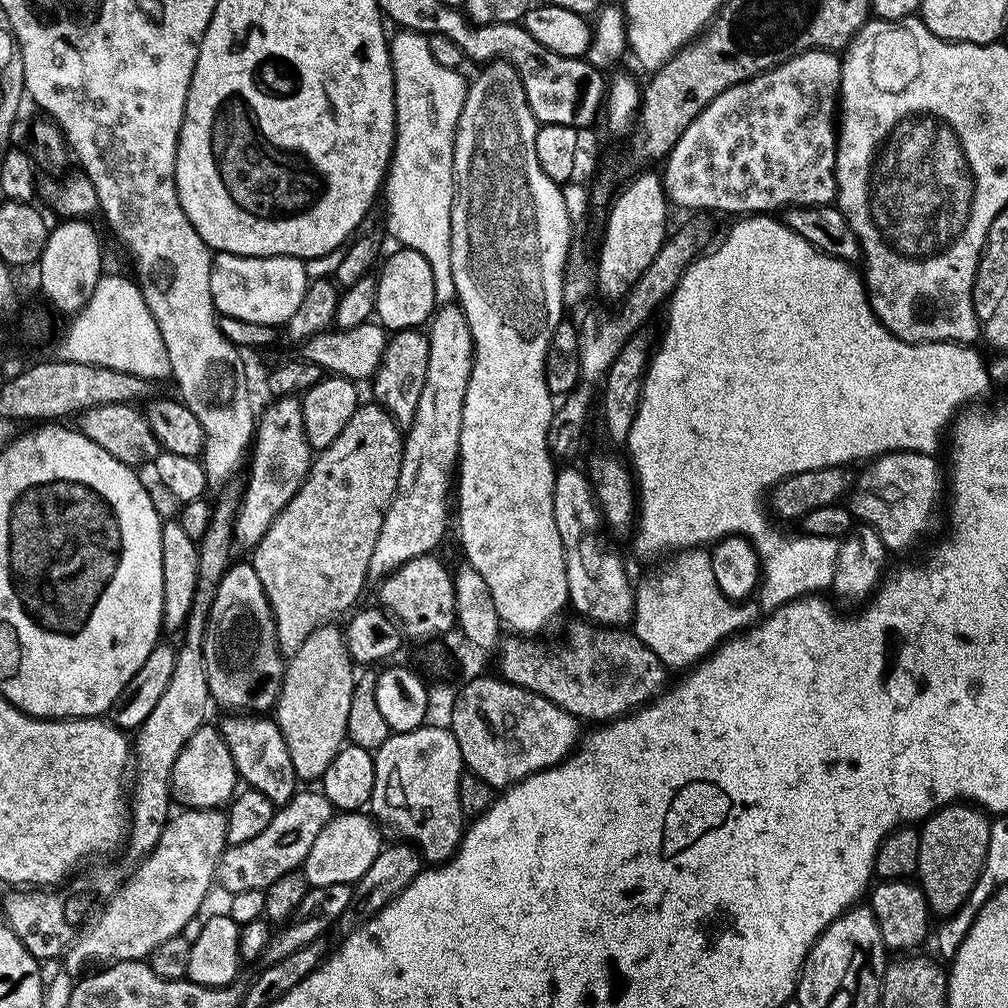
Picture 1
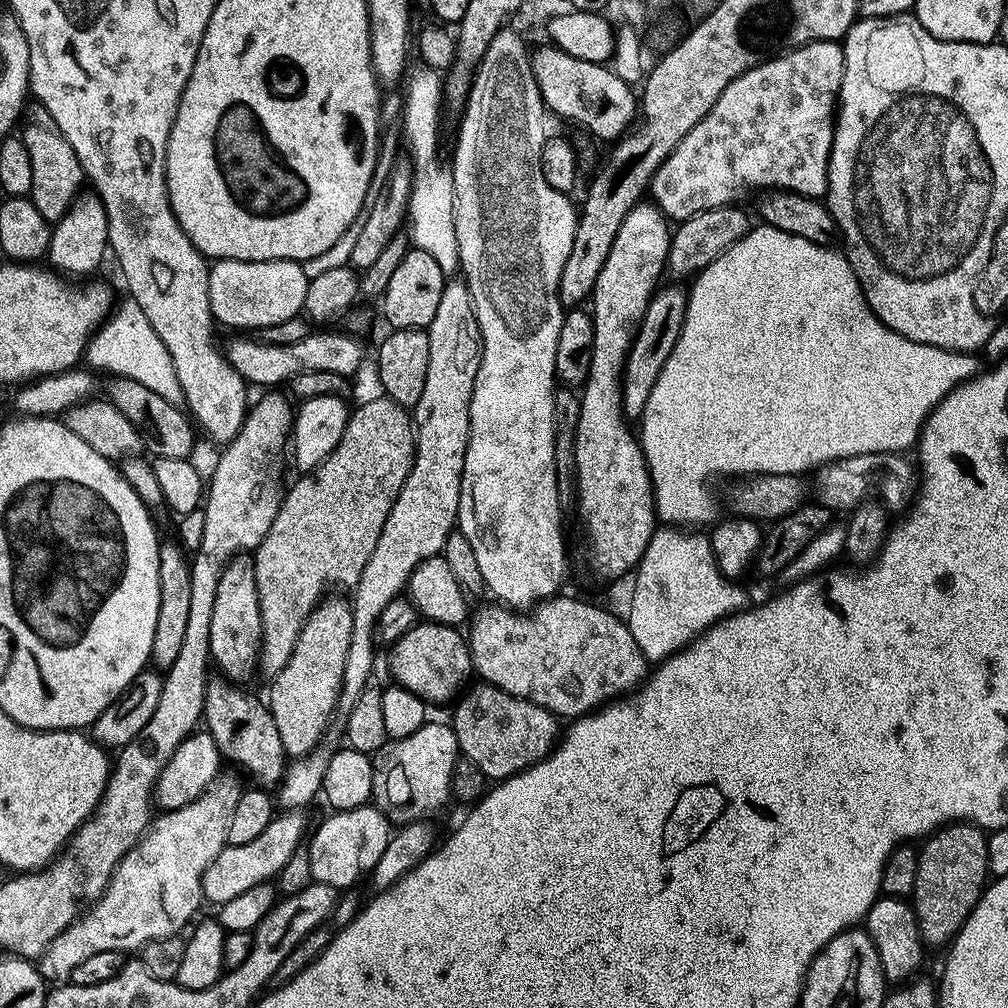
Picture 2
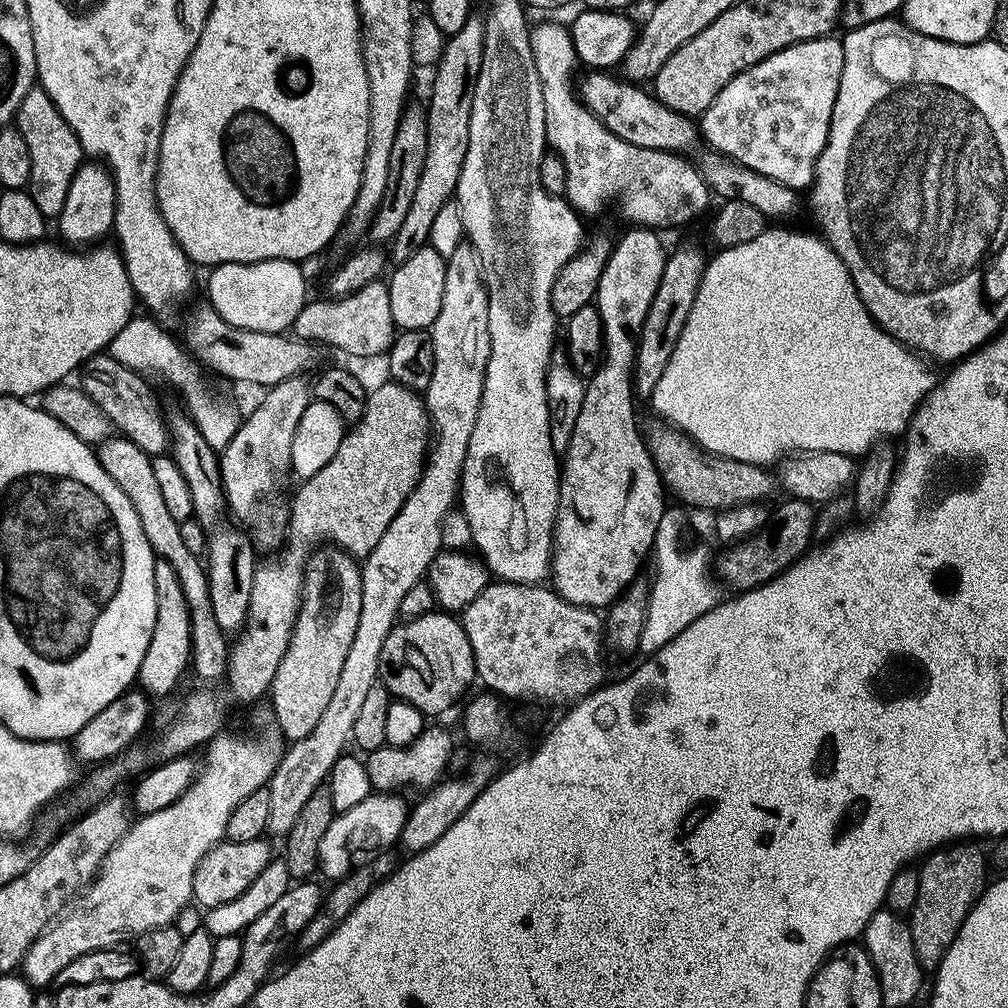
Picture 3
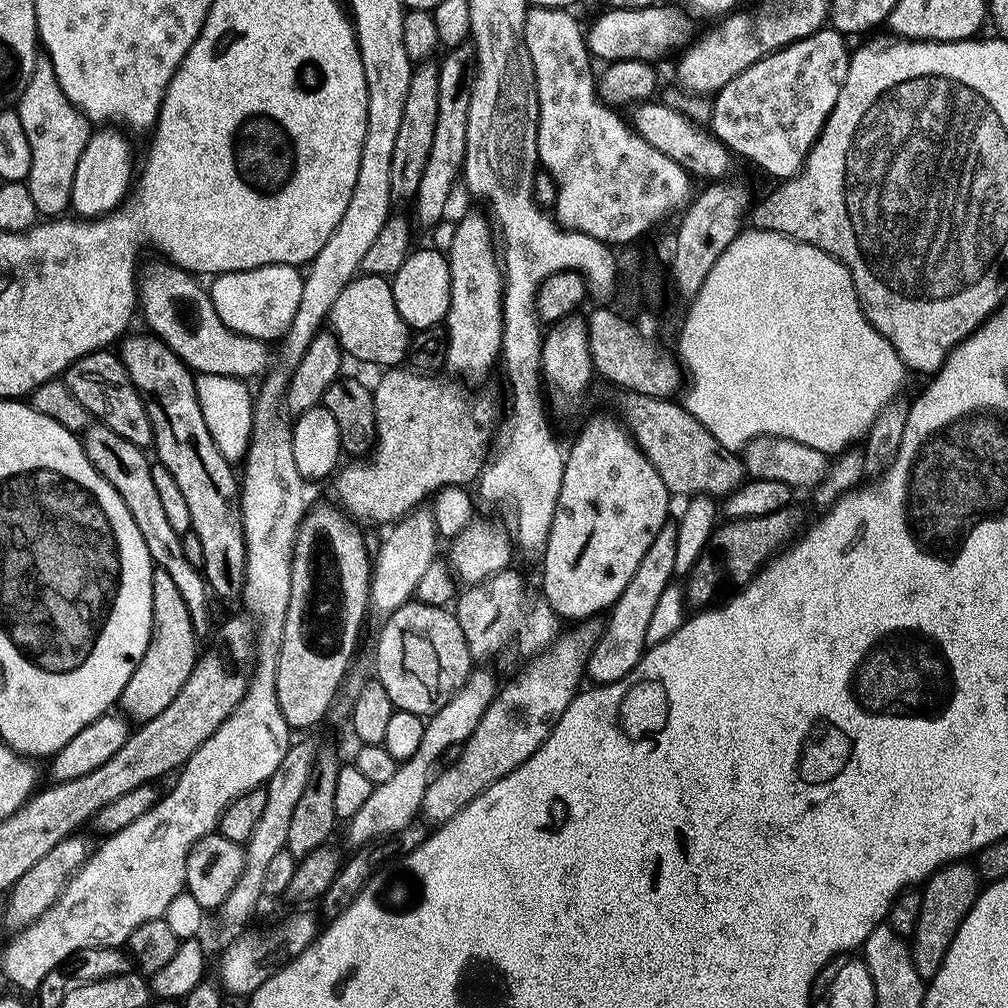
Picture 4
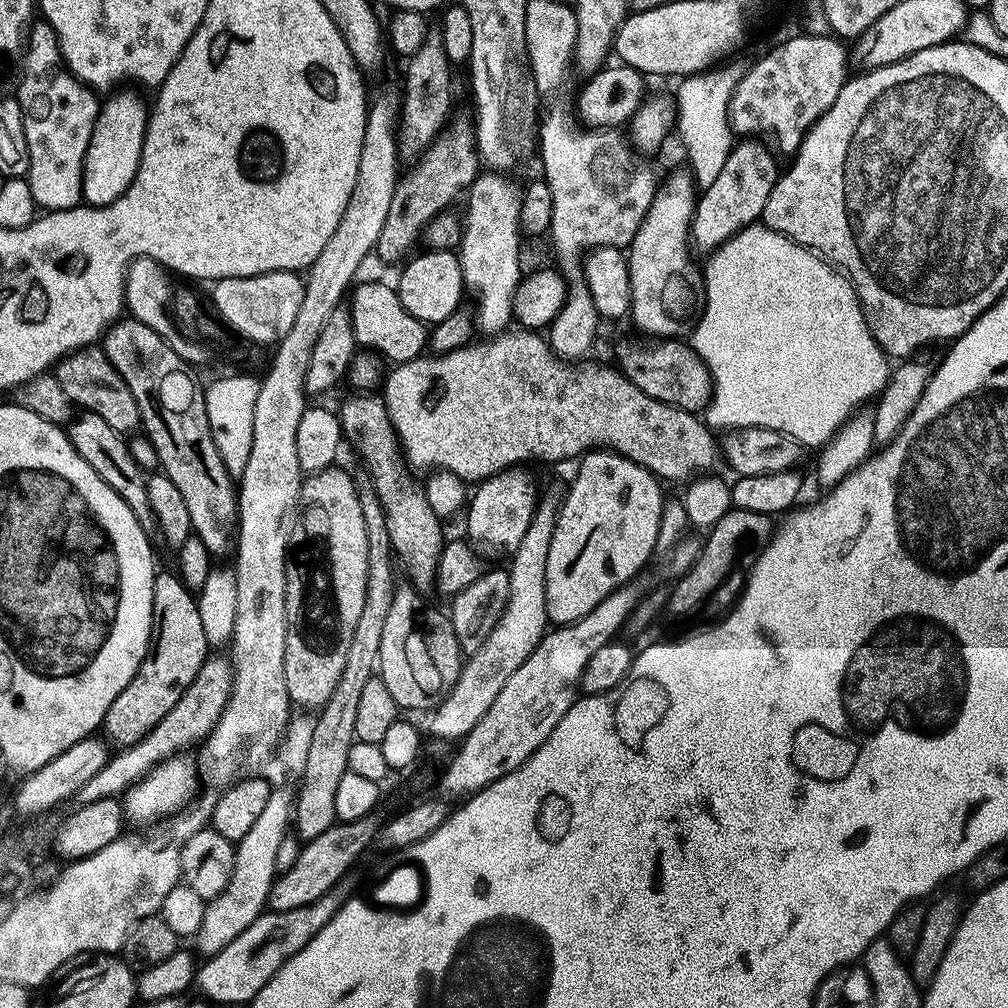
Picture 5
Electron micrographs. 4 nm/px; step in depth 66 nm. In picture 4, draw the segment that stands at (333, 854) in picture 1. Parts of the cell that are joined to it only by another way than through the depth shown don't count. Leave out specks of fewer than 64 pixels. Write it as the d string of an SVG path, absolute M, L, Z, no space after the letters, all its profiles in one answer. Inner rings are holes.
M473 669L467 681L453 693L450 700L425 721L422 743L414 754L403 761L394 775L377 784L366 803L348 821L348 840L354 846L389 837L401 831L419 815L427 786L432 776L432 765L438 764L448 746L465 743L476 730L478 722L498 691L498 681L488 670Z

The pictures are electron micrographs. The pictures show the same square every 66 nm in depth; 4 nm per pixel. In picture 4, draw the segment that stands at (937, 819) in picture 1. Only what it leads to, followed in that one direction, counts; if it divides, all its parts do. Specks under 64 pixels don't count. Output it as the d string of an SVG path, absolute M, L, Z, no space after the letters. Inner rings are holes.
M968 862L943 864L924 881L920 892L922 906L918 914L918 922L910 937L910 951L914 969L925 982L932 980L934 974L938 974L942 966L942 958L946 958L946 950L950 950L950 942L954 942L954 934L958 934L958 926L962 926L962 918L970 914L981 891L982 881L976 875L975 867Z

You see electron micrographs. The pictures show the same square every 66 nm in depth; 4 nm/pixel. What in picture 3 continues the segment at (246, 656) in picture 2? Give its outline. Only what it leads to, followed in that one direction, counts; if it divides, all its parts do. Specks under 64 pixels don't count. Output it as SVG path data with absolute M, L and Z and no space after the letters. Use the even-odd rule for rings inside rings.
M169 411L166 423L170 437L171 458L178 466L178 470L182 470L182 478L186 478L186 486L190 486L190 498L194 501L193 517L205 530L212 530L208 532L206 567L210 586L210 606L214 606L214 618L218 618L218 626L223 633L239 633L248 618L250 590L254 586L254 574L258 567L257 549L249 533L247 536L244 532L235 532L234 529L220 524L224 516L226 517L226 501L224 483L220 477L218 452L207 444L205 438L202 438L198 426L188 412ZM212 528L216 528L216 532Z

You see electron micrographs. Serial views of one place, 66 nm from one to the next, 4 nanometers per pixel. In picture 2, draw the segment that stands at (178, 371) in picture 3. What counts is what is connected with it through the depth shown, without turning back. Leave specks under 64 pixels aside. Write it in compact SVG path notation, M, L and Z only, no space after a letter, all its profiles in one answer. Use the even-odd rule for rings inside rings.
M124 298L121 304L119 301L108 319L96 329L96 335L88 341L86 360L93 364L93 369L101 368L112 376L125 376L134 382L142 382L142 386L166 398L166 402L175 405L181 403L180 383L178 374L174 374L174 362L166 346L162 346L162 338L154 334L154 326L150 326L146 314L142 314L142 306L131 298Z

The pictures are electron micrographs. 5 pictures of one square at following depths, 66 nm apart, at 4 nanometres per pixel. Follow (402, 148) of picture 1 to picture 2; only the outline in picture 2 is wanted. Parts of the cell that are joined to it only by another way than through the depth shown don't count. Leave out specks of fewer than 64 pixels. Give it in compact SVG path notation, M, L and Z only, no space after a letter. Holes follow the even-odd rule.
M421 67L419 71L420 73L409 82L408 97L404 100L404 136L408 139L409 150L407 149L407 151L410 153L414 169L412 173L412 197L408 200L407 215L407 219L410 221L410 228L412 224L410 240L415 247L426 250L426 254L430 254L430 258L434 258L434 262L438 262L438 266L445 274L452 274L457 271L460 262L458 258L458 242L454 234L454 202L456 201L456 194L452 190L452 173L445 169L443 172L440 169L440 152L436 149L440 144L442 76L434 68Z

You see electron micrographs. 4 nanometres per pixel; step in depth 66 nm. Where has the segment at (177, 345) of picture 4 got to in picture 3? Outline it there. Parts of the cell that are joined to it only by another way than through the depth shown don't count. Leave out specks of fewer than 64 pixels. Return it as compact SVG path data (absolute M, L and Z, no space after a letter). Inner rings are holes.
M202 300L192 310L190 325L184 330L183 343L196 362L240 384L257 384L260 390L307 373L316 360L317 349L307 340L297 340L279 332L250 331L234 327L218 315L211 301Z

